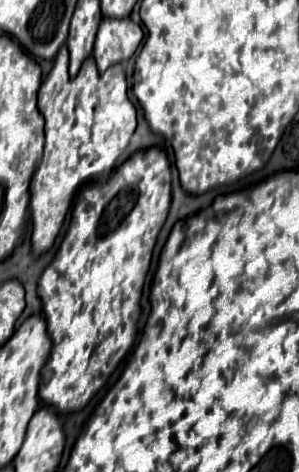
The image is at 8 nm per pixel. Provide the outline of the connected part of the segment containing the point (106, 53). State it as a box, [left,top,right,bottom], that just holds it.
[94,18,142,72]

